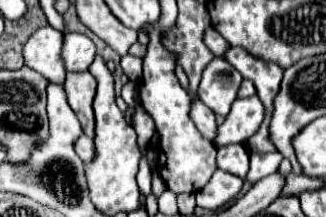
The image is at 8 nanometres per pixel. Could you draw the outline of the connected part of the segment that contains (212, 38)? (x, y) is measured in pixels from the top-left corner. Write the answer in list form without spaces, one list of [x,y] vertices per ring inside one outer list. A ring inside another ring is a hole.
[[[212,26],[204,32],[204,44],[206,44],[216,56],[222,56],[222,54],[230,48],[230,44],[228,44]]]

